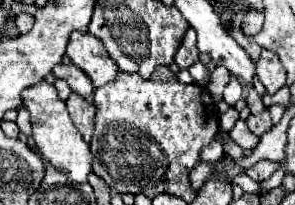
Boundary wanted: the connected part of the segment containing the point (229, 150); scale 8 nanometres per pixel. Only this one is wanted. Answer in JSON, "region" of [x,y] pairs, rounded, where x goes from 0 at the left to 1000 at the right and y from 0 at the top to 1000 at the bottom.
{"region":[[[746,644],[742,659],[759,688],[759,746],[790,776],[824,771],[824,727],[800,707],[776,668],[773,649]]]}

